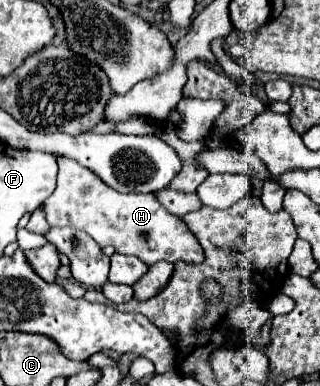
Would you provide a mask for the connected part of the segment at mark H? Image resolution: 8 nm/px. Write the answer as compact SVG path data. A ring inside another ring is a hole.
M57 158L59 162L59 186L45 200L43 208L49 226L69 226L87 232L101 248L113 246L115 252L137 256L145 264L159 260L175 264L177 260L201 262L203 248L199 240L189 232L179 216L169 214L155 198L155 194L121 194L107 184L101 184L93 172L81 168L75 160Z

